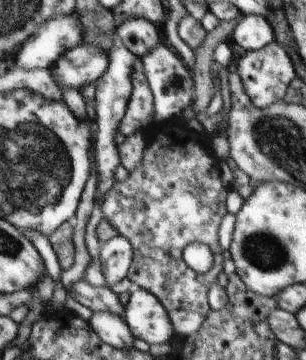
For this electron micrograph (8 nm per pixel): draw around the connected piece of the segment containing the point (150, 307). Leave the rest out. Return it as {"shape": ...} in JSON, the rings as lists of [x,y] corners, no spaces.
{"shape":[[[132,288],[123,318],[135,338],[150,344],[171,343],[175,336],[169,313],[150,292]]]}

